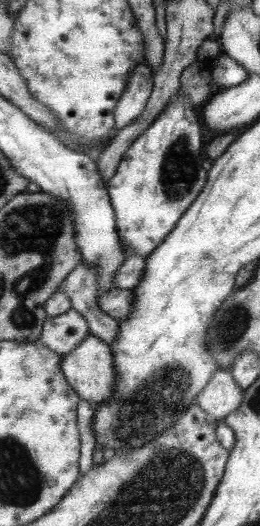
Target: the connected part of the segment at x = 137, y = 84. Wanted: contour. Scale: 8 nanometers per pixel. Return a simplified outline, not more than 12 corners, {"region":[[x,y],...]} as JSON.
{"region":[[146,63],[127,71],[113,107],[118,130],[143,111],[154,73]]}

